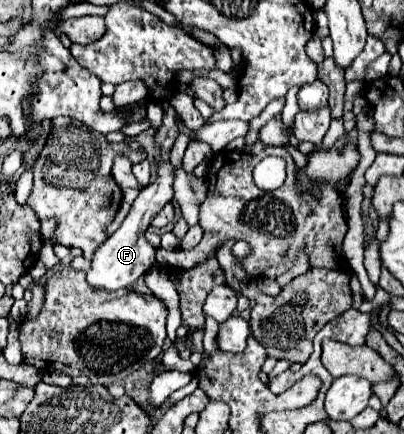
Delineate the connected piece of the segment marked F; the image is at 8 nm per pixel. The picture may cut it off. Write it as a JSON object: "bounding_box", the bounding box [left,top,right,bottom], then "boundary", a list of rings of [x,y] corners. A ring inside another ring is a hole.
{"bounding_box":[87,164,173,290],"boundary":[[[161,164],[157,168],[157,180],[147,184],[135,202],[131,204],[131,210],[127,218],[123,220],[121,228],[113,232],[95,252],[91,270],[87,272],[87,282],[95,288],[107,288],[107,290],[121,290],[121,288],[131,288],[153,264],[155,264],[155,248],[147,242],[145,232],[151,226],[151,218],[173,198],[173,166],[171,164]]]}

